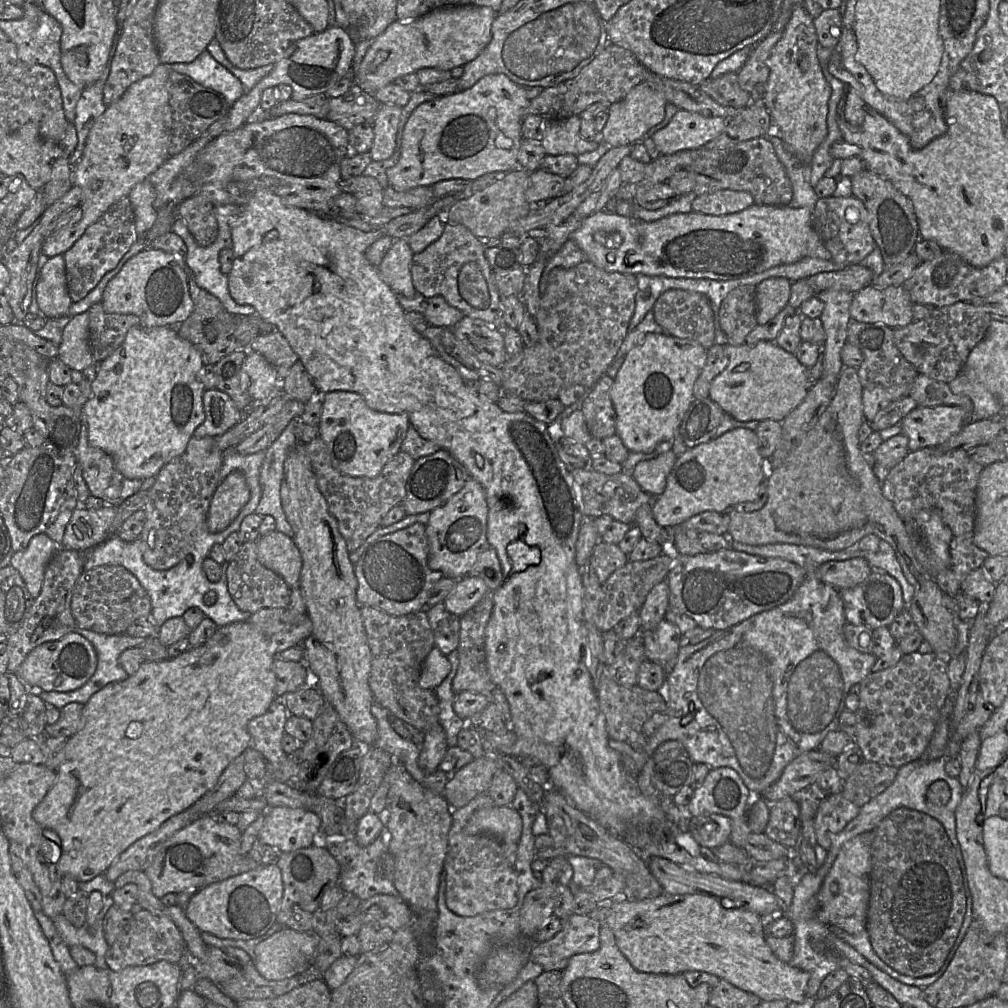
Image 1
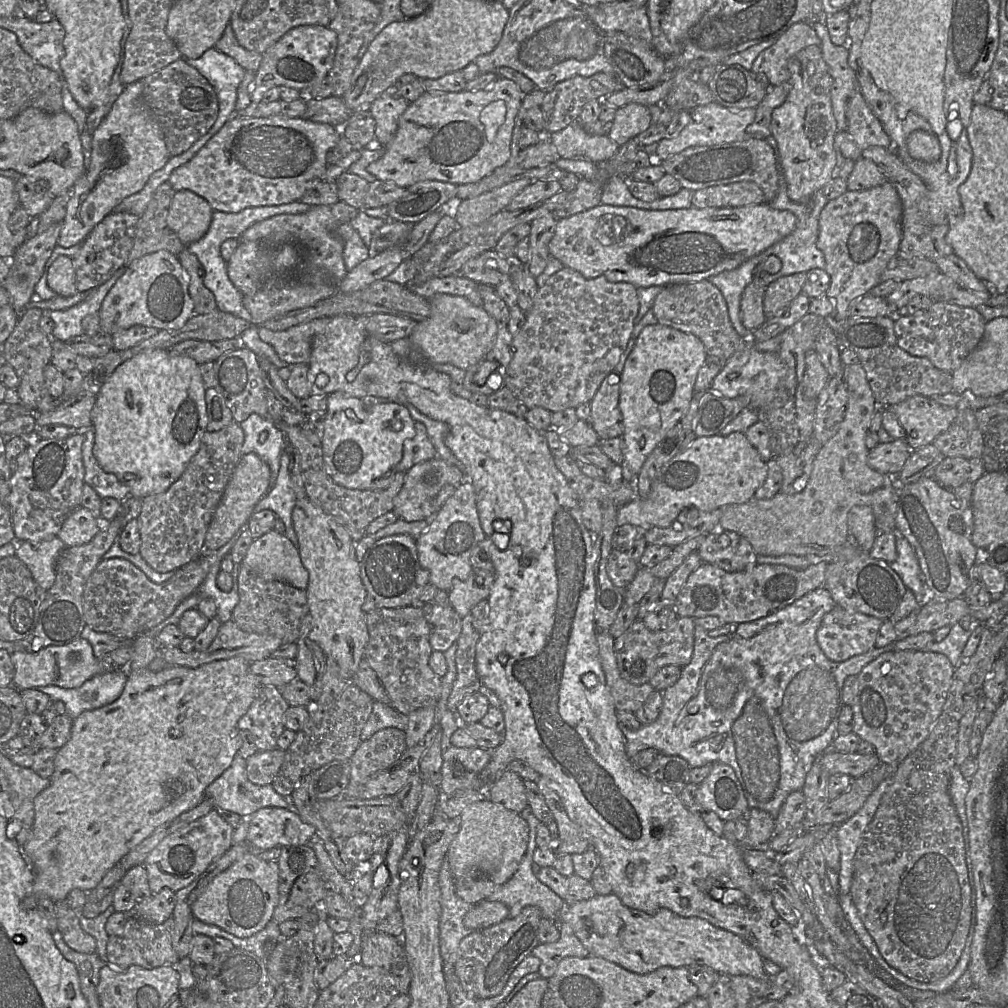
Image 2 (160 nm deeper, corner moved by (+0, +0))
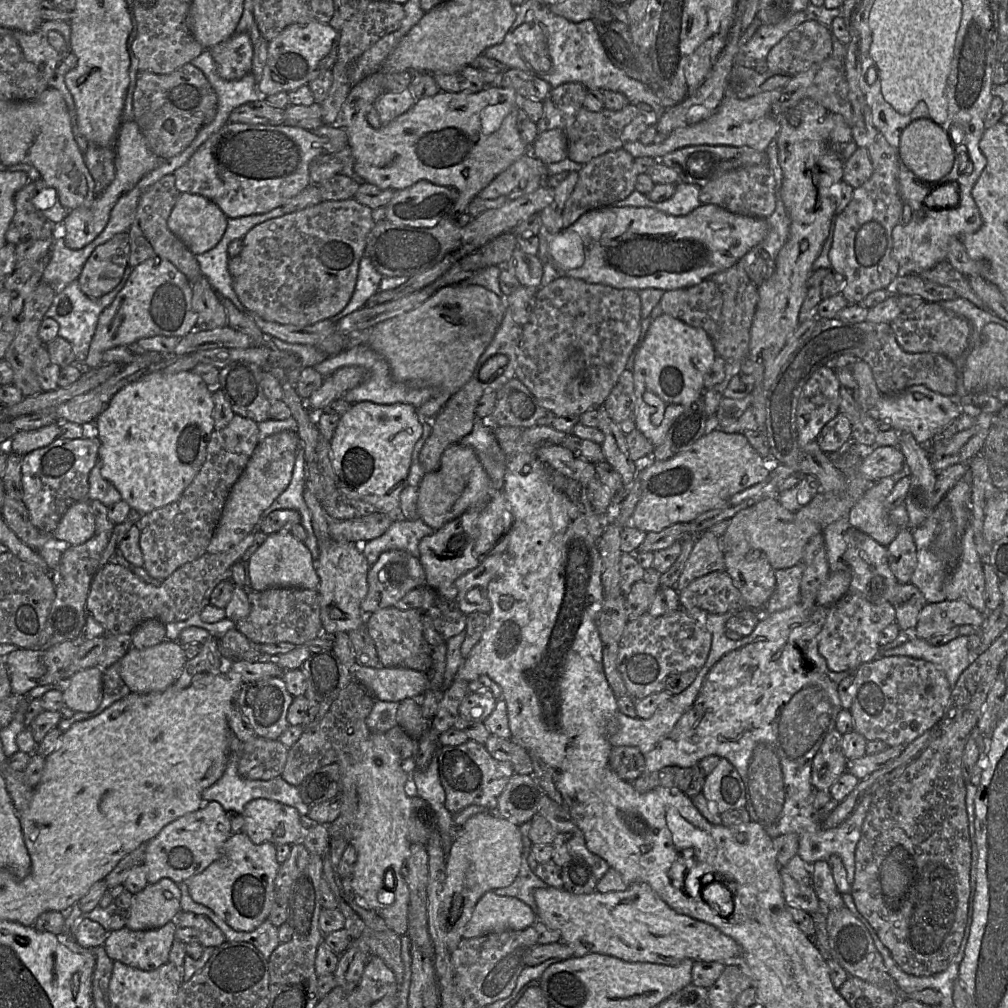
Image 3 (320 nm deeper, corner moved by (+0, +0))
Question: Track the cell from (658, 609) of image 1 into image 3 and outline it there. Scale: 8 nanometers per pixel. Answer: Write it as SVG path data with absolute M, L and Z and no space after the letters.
M706 530L697 536L694 547L685 563L675 588L681 591L694 579L713 571L725 571L724 552L720 547L720 537Z

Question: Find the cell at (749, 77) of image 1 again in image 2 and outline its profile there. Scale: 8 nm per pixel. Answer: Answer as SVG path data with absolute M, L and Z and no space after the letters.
M807 21L793 24L773 45L757 56L751 72L765 74L770 87L789 81L788 63L790 59L808 46L821 46L821 40L812 25L813 23Z

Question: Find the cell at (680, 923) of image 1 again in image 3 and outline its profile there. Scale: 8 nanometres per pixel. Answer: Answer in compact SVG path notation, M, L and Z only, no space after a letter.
M644 882L633 883L624 891L593 891L589 894L572 894L564 888L548 886L536 889L534 899L538 908L538 921L542 921L549 929L558 931L562 942L572 948L575 957L598 953L627 962L650 962L670 966L676 966L685 959L726 963L741 957L741 947L733 938L711 924L675 912Z

